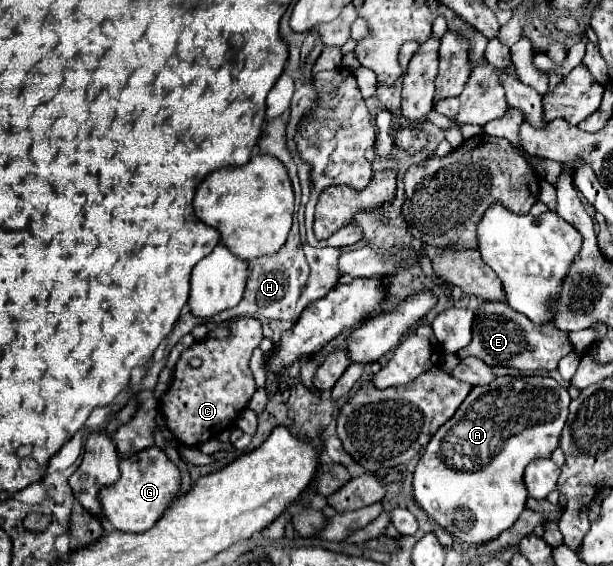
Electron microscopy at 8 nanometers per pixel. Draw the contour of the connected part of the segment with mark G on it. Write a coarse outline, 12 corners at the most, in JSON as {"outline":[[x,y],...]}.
{"outline":[[158,447],[120,459],[100,503],[114,529],[142,533],[180,493]]}

